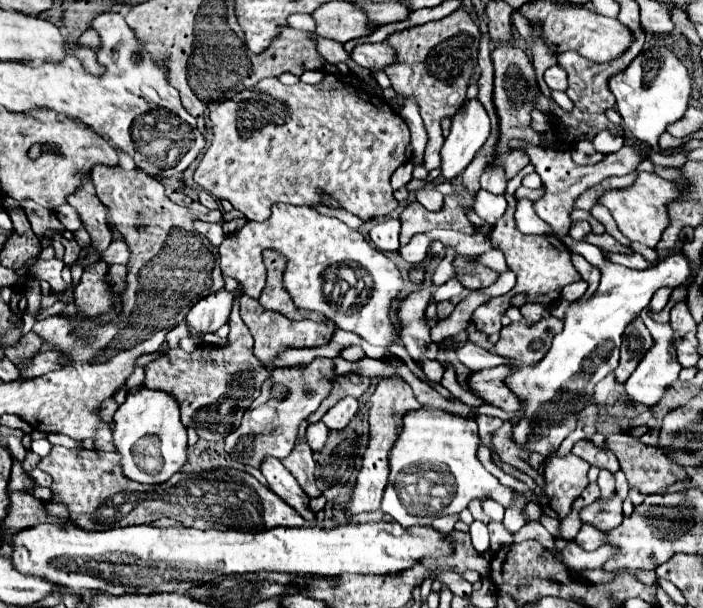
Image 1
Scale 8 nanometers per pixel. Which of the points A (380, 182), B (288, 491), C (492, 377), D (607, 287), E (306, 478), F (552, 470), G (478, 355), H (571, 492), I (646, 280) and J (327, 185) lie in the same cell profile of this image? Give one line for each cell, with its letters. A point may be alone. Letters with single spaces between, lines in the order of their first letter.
A J
B
C
D I
E
F H
G

